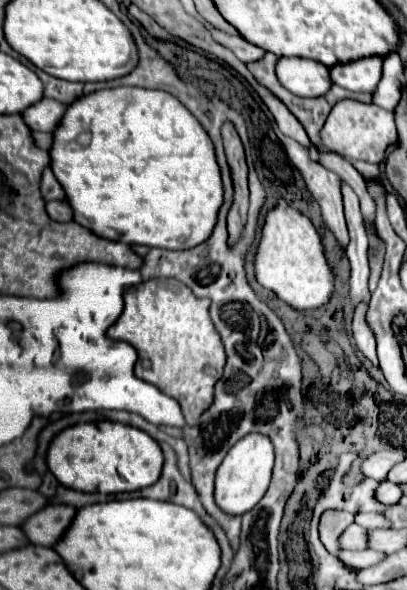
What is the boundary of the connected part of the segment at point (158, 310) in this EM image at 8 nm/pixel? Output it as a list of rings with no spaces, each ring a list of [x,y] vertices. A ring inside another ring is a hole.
[[[152,278],[142,284],[132,286],[124,292],[124,310],[122,310],[120,318],[116,320],[116,324],[112,324],[106,334],[112,340],[122,340],[136,348],[138,362],[134,366],[134,374],[138,378],[142,378],[144,382],[154,384],[160,392],[172,396],[180,404],[186,424],[190,424],[190,426],[194,426],[198,422],[200,414],[212,404],[214,384],[216,384],[218,376],[222,376],[224,362],[226,362],[224,346],[222,346],[220,336],[208,316],[208,306],[210,306],[208,298],[194,298],[192,290],[188,286],[184,286],[182,282],[178,282],[174,278]],[[206,366],[210,366],[210,376],[204,374]]]

